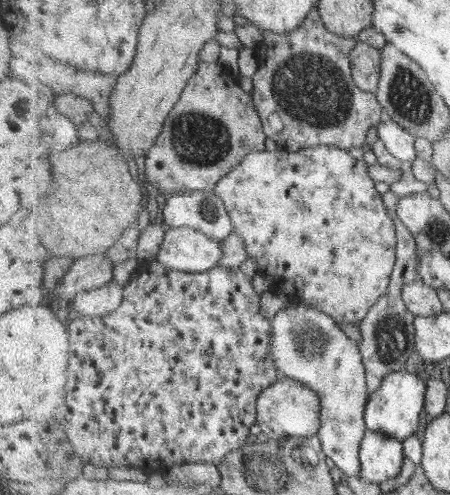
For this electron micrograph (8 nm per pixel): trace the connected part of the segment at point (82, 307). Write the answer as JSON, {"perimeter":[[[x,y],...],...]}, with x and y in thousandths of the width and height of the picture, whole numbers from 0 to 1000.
{"perimeter":[[[242,570],[224,582],[180,588],[167,602],[167,624],[178,640],[211,642],[236,636],[269,618],[278,598],[278,578]]]}

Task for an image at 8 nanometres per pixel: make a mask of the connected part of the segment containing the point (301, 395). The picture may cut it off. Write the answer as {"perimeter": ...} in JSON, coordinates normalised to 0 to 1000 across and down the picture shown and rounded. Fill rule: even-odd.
{"perimeter":[[[620,760],[616,772],[578,798],[571,857],[600,885],[700,881],[713,865],[713,812],[707,794],[664,766]]]}

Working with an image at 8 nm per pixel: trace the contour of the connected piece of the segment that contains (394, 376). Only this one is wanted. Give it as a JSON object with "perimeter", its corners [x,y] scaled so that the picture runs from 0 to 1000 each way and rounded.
{"perimeter":[[[900,747],[864,756],[847,774],[847,782],[818,804],[811,836],[818,869],[856,875],[889,891],[904,889],[931,869],[936,836],[947,830],[949,796],[951,776],[936,760]]]}

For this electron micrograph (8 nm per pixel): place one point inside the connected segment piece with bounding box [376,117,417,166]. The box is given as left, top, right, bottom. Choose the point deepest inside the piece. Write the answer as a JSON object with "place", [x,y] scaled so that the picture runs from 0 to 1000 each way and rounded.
{"place":[889,287]}

